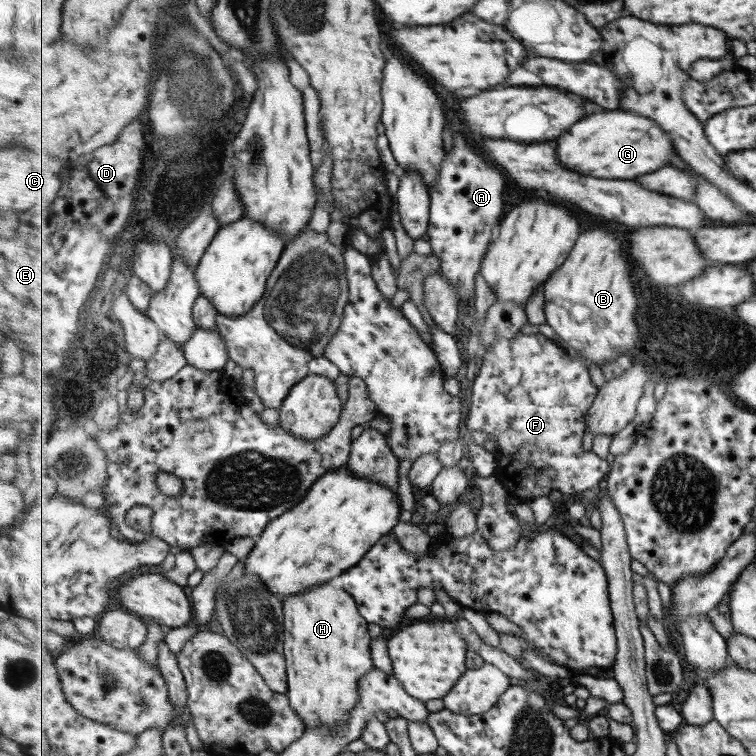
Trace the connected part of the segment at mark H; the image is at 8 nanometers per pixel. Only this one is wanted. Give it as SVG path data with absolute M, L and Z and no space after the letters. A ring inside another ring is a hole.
M332 581L319 584L301 595L287 597L283 601L283 614L290 707L304 720L307 729L319 729L323 725L331 729L345 727L350 722L352 710L362 702L360 682L375 668L371 654L370 623L359 612L354 597L345 589L335 586Z

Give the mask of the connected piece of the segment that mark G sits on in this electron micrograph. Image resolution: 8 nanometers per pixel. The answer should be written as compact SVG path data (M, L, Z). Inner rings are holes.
M625 110L589 116L557 138L557 154L565 168L599 178L633 180L667 166L679 155L675 143L655 121Z

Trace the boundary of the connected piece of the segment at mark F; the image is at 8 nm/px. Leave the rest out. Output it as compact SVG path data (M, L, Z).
M519 333L515 338L498 338L492 348L489 348L483 355L483 360L479 362L477 376L472 381L472 396L471 405L468 408L468 416L465 420L466 428L469 434L475 430L482 430L487 434L487 438L494 438L497 443L495 459L498 464L493 475L499 479L507 492L524 502L539 498L539 496L549 496L553 490L558 490L563 494L575 494L583 492L583 490L597 489L597 484L608 476L612 466L603 458L599 458L595 452L583 450L583 436L585 436L586 417L589 415L589 410L593 407L595 399L599 394L597 386L591 382L591 374L587 367L576 358L572 358L565 349L561 348L558 343L546 338L540 333L534 335L525 335Z

